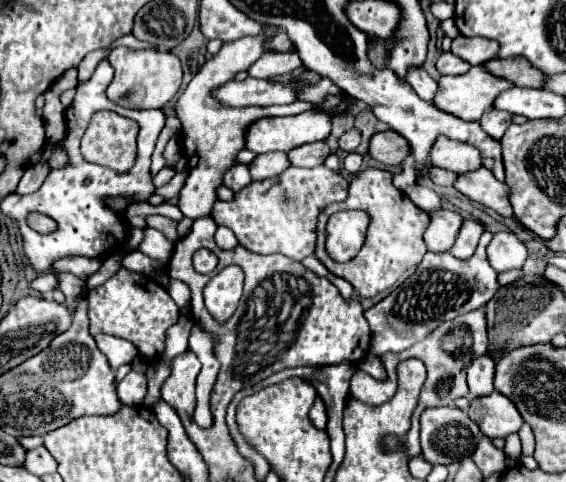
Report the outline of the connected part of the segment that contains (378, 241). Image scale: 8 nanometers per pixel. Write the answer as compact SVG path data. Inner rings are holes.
M365 168L361 170L349 188L349 196L343 202L333 204L321 214L319 214L319 224L317 224L317 242L315 242L315 256L339 278L345 278L359 296L371 298L377 296L379 292L385 292L391 288L397 278L411 266L417 266L425 252L425 240L423 232L429 226L429 214L423 212L419 206L415 206L401 190L397 190L391 184L393 174L387 170L379 168ZM351 208L361 208L371 216L369 228L367 228L367 242L363 244L361 252L347 264L339 264L331 260L331 256L325 252L325 222L331 214L339 210L351 210Z

